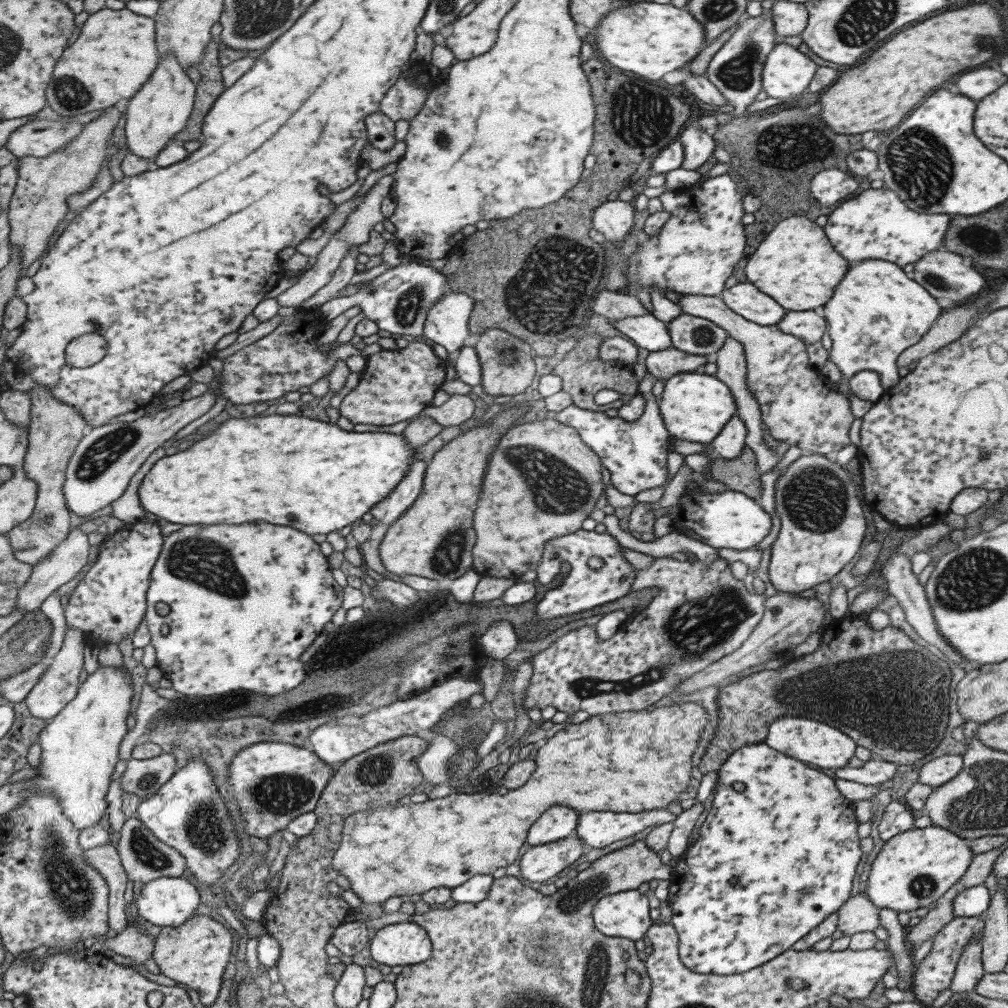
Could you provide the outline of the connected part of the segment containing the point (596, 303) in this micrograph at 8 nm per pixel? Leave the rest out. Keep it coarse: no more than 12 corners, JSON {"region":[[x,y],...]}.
{"region":[[600,287],[590,313],[629,318],[648,312],[633,295]]}

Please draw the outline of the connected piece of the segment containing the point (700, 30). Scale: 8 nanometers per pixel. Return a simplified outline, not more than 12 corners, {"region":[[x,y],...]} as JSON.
{"region":[[637,2],[594,28],[613,66],[657,80],[700,53],[685,8]]}

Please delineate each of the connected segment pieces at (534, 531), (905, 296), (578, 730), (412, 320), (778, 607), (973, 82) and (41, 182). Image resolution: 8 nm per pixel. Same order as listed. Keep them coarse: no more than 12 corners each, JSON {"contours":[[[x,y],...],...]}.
{"contours":[[[568,425],[509,428],[473,514],[472,569],[518,578],[581,529],[601,463]],[[889,261],[849,266],[823,306],[834,389],[855,419],[872,402],[849,378],[885,389],[897,356],[940,315]],[[692,701],[593,714],[505,795],[344,820],[361,903],[517,858],[553,805],[665,809],[707,724]],[[429,261],[403,262],[368,288],[317,311],[328,322],[359,306],[390,334],[422,336],[449,288]],[[767,597],[758,625],[735,652],[672,690],[687,695],[780,658],[821,632],[826,601]],[[979,68],[957,78],[957,92],[976,102],[1005,84],[999,70]],[[121,110],[82,126],[64,149],[18,160],[8,244],[18,278],[87,190]]]}

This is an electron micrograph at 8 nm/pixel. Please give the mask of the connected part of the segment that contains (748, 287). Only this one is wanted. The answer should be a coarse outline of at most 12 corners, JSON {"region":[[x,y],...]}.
{"region":[[747,280],[723,289],[725,306],[759,326],[787,311]]}

